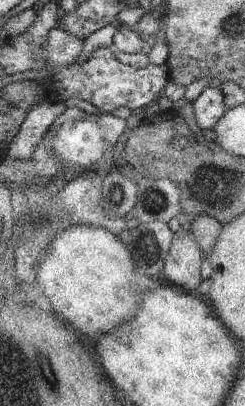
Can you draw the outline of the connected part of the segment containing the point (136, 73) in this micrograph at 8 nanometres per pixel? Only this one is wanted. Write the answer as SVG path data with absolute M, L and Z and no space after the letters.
M99 48L97 53L84 64L83 73L73 73L73 66L66 68L57 74L50 75L57 81L57 89L60 101L67 104L79 103L91 113L111 114L111 111L119 107L127 107L133 110L138 107L146 107L153 101L157 101L163 94L163 89L168 84L167 66L147 64L142 68L132 68L117 61L112 56L112 48Z

